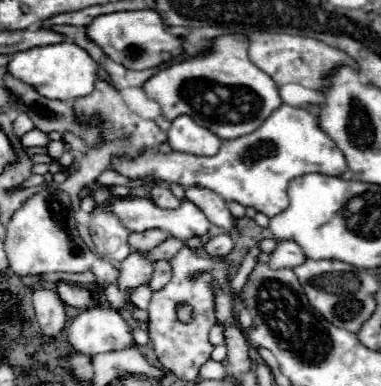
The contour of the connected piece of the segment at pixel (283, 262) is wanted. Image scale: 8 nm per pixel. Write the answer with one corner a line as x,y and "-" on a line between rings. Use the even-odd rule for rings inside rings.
282,240
278,242
278,248
272,252
268,264
272,268
296,268
304,264
304,260
306,260
304,250
294,240

